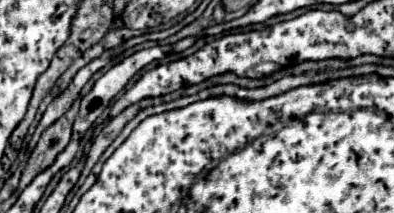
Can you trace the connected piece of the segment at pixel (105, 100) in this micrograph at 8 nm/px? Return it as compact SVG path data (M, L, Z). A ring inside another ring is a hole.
M152 47L152 49L142 49L130 57L126 57L124 61L120 61L118 65L114 65L110 71L106 71L98 81L96 87L92 87L92 91L82 97L80 103L80 111L78 117L74 121L74 131L84 135L92 123L100 117L100 113L108 107L108 103L126 87L126 83L148 63L160 59L160 47Z

